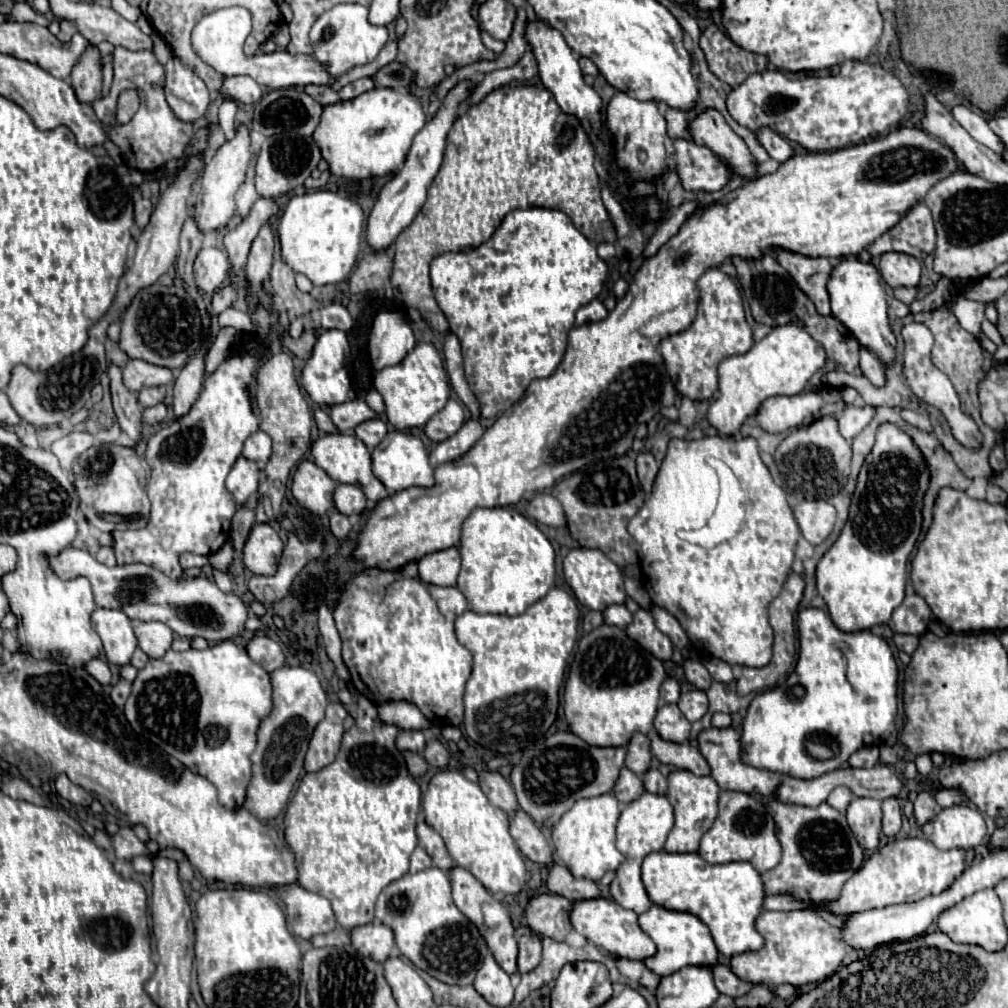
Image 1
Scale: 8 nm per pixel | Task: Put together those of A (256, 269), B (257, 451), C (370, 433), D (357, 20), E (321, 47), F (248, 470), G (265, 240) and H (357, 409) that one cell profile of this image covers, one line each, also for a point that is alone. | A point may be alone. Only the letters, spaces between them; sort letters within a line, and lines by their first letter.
A G
B
C
D E
F
H

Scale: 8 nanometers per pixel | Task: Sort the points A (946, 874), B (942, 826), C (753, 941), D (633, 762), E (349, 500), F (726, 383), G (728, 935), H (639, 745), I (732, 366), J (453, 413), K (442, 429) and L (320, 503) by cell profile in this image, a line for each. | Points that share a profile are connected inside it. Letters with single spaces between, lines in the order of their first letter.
A
B
C G
D H
E
F I
J K
L

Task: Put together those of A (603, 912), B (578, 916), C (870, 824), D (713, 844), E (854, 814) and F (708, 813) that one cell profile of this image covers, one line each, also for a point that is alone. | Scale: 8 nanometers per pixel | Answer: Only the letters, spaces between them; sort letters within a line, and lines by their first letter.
A B
C E
D
F

